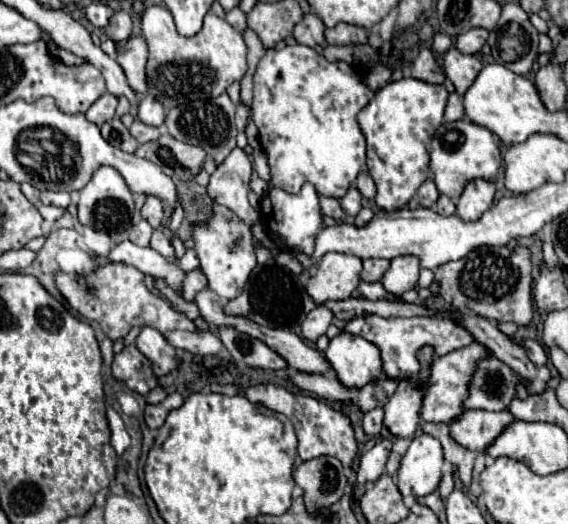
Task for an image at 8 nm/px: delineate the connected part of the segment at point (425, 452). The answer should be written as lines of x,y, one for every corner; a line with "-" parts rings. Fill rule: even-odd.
432,435
414,437
398,469
398,489
424,497
436,491
442,477
442,445

